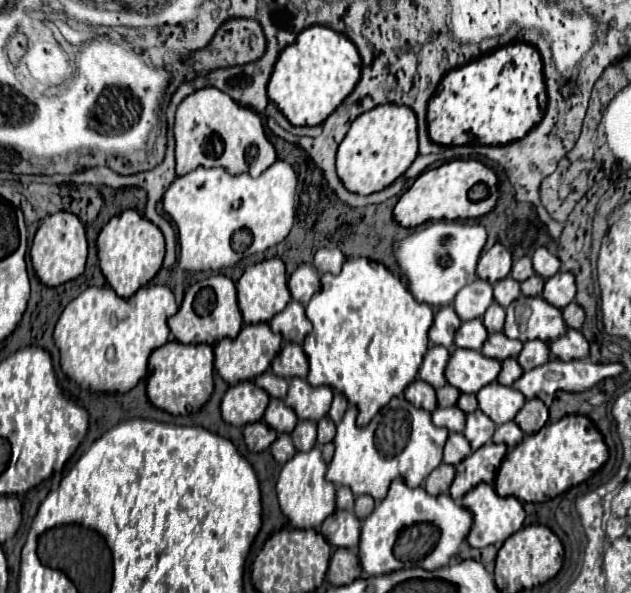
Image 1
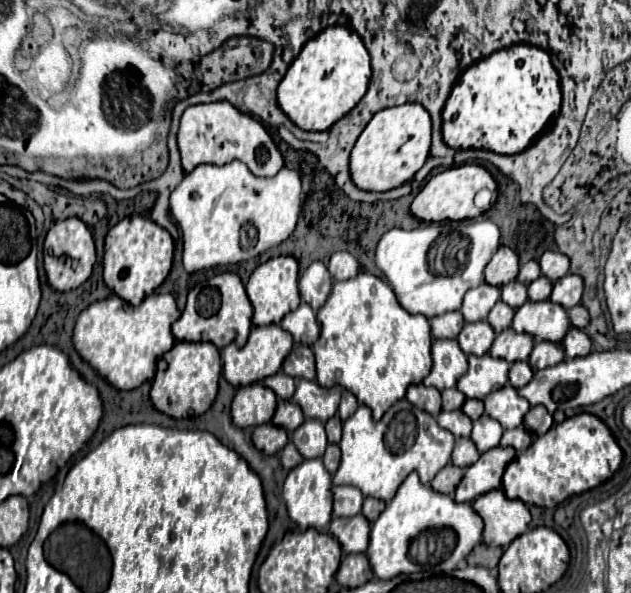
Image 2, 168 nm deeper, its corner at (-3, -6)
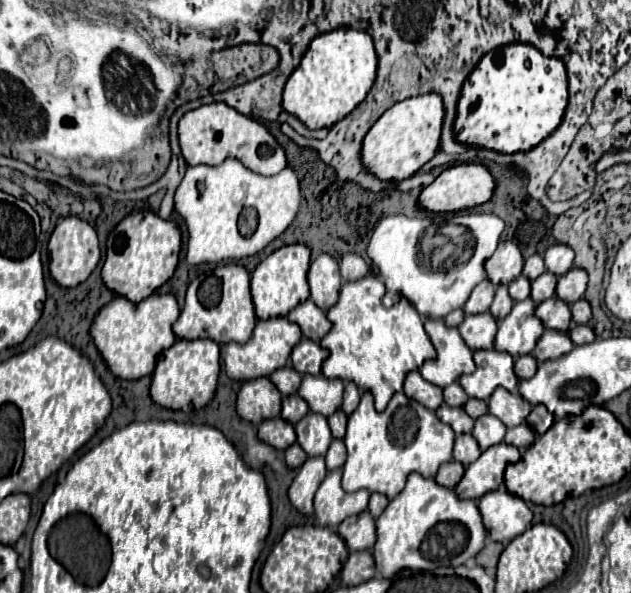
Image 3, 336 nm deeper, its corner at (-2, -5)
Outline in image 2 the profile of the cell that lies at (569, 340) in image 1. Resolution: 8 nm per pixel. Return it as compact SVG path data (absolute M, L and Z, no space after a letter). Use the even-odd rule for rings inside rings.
M570 329L562 341L566 357L584 357L592 351L592 341L582 329Z

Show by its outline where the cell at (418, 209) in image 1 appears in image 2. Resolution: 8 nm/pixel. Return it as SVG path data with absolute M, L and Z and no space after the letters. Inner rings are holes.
M480 165L450 167L438 175L434 175L422 187L422 191L416 195L416 199L412 203L412 215L418 217L420 221L444 221L444 219L462 221L462 219L478 217L484 213L484 209L478 209L474 205L474 197L480 189L488 189L488 191L492 191L492 195L496 195L496 181L484 167L480 167Z

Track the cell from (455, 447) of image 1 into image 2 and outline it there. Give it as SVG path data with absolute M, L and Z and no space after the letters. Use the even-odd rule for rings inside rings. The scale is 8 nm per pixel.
M460 437L456 439L456 447L452 451L452 463L458 467L470 467L474 461L478 461L480 453L470 437Z

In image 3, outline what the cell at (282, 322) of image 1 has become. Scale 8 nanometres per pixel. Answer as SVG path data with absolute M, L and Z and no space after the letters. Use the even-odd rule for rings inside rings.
M311 298L305 300L303 304L299 304L297 308L293 308L287 314L287 318L289 318L289 322L293 322L301 328L305 338L309 338L313 342L319 342L331 330L331 322L327 320L325 312L321 308L317 308Z

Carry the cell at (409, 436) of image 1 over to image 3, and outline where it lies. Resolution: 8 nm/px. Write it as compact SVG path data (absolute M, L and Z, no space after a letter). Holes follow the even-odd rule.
M363 392L361 402L357 410L347 420L347 434L343 438L347 446L347 462L343 466L343 488L345 492L355 490L369 490L385 494L389 500L395 498L401 488L405 486L405 480L411 472L419 472L425 478L433 478L443 462L449 462L453 456L453 430L447 424L441 424L435 416L435 412L427 410L425 406L417 404L415 400L409 400L403 392L397 392L391 402L387 404L385 412L377 412L373 408L373 400L369 392Z

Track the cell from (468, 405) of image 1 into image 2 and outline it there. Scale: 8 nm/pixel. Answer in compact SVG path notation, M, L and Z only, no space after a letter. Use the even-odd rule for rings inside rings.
M466 399L466 403L462 405L462 411L470 417L470 419L478 419L484 413L484 403L480 399Z

